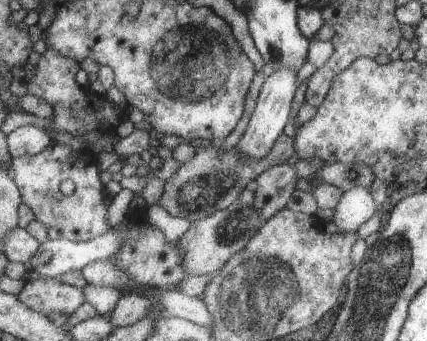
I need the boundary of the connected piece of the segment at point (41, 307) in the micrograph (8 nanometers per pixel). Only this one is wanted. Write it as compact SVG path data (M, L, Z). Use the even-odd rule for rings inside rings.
M47 277L28 280L17 294L20 302L40 314L67 314L70 316L86 302L83 288Z

